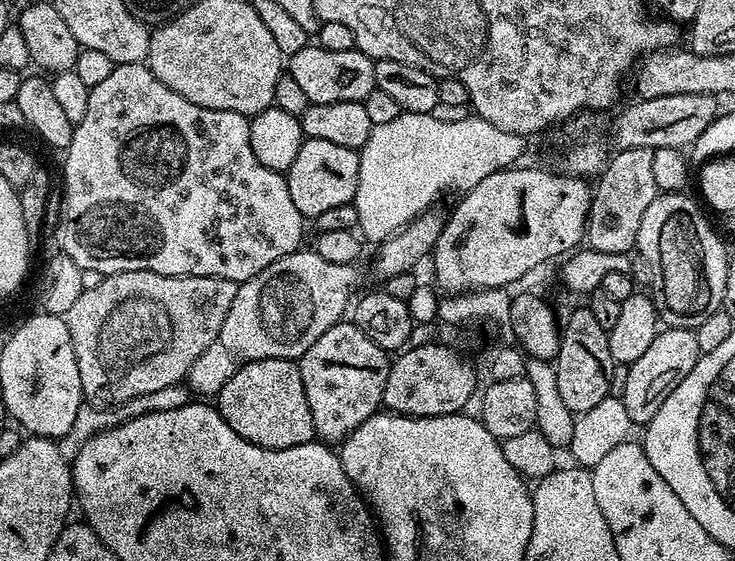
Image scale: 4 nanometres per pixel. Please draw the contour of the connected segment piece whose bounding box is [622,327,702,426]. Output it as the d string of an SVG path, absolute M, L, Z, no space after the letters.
M665 327L656 335L654 342L650 342L650 347L642 354L642 358L627 365L628 373L622 399L626 414L630 414L633 425L647 426L651 422L654 414L658 414L662 402L670 398L674 386L678 386L678 382L682 382L682 378L686 378L686 374L694 370L701 355L698 350L698 338L693 329Z

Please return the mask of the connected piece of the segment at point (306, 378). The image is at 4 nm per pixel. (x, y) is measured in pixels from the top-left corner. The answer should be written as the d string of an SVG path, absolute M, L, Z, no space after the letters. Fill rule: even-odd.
M350 322L330 326L330 330L326 330L326 334L322 334L322 338L318 338L318 342L314 342L310 350L306 350L306 354L300 357L298 363L302 374L302 390L306 390L306 403L310 405L310 418L314 422L317 437L323 443L329 446L339 445L354 430L358 430L358 426L362 426L366 418L381 411L390 356L378 346L374 346L374 342L370 342L370 338L366 338L366 334L358 330L358 326Z

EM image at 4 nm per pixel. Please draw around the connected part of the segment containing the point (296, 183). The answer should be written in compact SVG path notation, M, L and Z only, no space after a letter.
M322 138L305 139L302 150L298 150L286 173L294 206L298 206L305 218L315 218L326 214L326 210L334 210L334 206L353 203L359 165L360 153L357 149L338 146L335 142L322 142Z

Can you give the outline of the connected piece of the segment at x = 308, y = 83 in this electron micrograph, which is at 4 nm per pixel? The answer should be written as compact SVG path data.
M309 42L298 54L287 57L286 72L298 82L309 104L326 102L363 102L376 87L375 60L359 48L326 50L318 42Z

